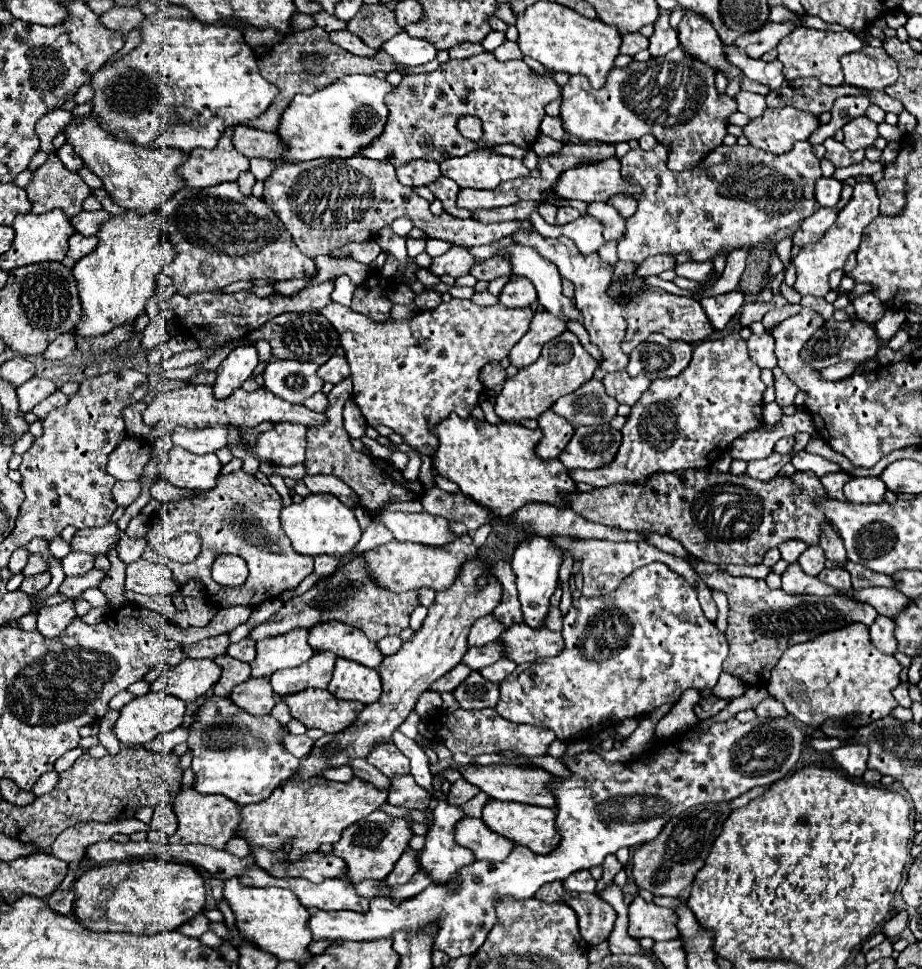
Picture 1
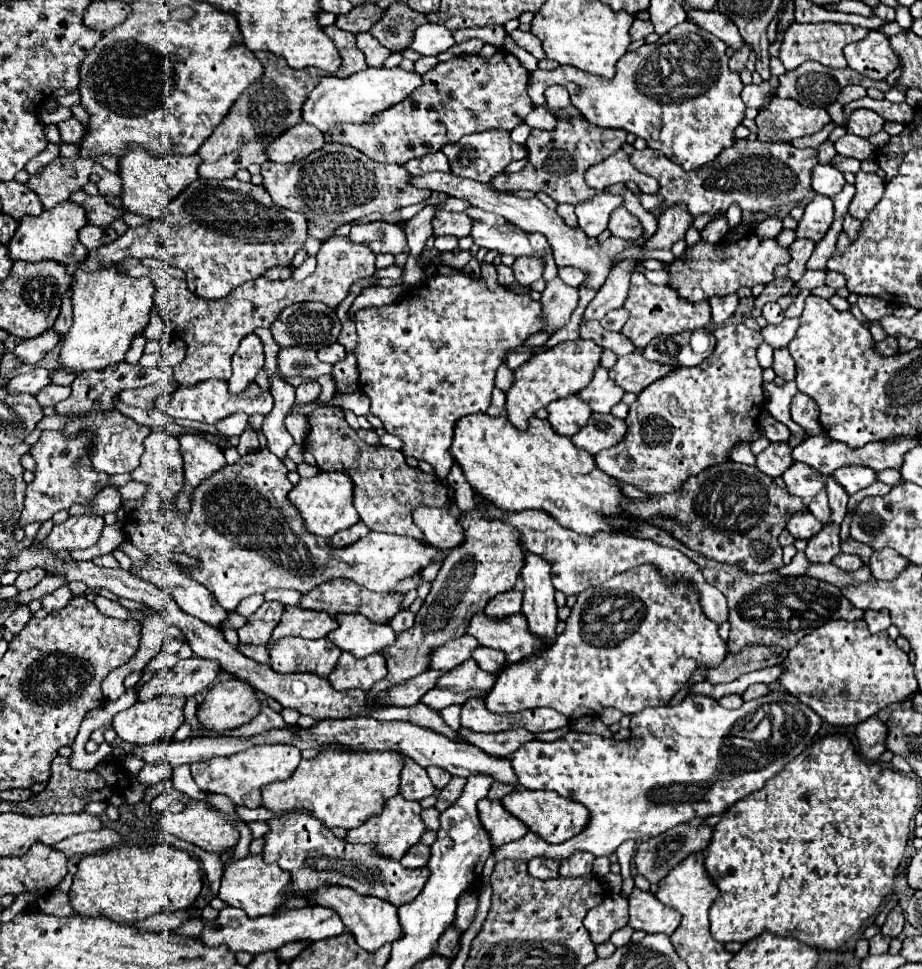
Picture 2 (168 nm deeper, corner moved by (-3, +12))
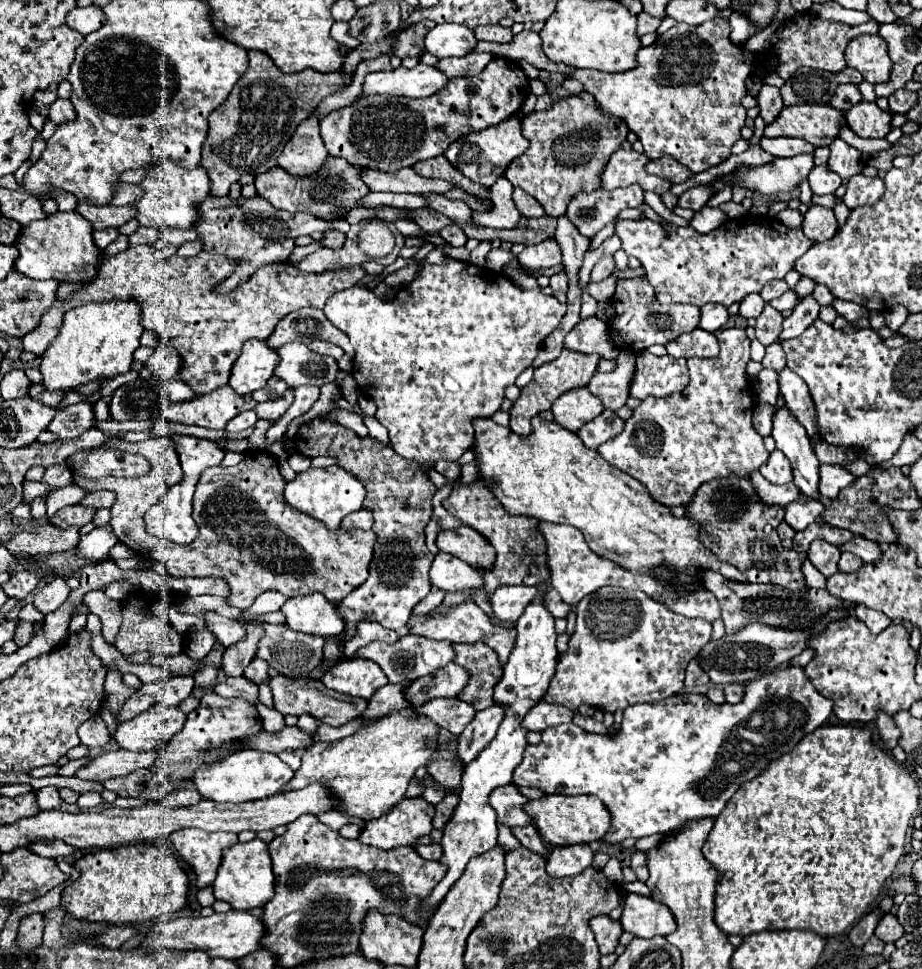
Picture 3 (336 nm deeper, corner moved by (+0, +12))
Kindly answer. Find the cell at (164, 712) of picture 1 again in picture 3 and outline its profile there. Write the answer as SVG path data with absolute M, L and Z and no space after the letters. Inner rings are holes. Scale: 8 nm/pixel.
M152 705L144 713L132 717L132 721L120 723L114 739L122 749L128 751L148 751L154 747L164 747L182 727L186 715L178 707Z

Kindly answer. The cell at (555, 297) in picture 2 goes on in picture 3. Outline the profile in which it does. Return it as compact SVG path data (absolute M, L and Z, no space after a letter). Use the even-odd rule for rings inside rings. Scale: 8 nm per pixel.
M566 273L552 275L552 277L550 277L550 289L552 289L554 295L556 295L558 291L568 291L568 277L566 277Z

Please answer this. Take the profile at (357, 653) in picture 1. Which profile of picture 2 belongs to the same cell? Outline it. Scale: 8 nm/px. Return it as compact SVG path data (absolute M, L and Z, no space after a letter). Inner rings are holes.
M341 613L335 619L339 621L339 629L327 635L329 641L335 643L341 651L347 651L355 657L367 657L371 653L377 653L379 649L387 649L397 639L389 623L373 623L361 613Z

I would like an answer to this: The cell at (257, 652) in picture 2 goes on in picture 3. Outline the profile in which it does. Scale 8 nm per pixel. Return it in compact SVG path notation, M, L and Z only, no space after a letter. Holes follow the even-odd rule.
M254 657L254 659L250 661L250 665L244 669L244 677L260 685L260 683L268 677L268 663L266 663L264 659Z

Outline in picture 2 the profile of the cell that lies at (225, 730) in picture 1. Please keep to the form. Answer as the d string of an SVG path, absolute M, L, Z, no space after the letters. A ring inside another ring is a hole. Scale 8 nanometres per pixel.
M259 745L235 753L231 757L213 757L211 761L199 761L191 765L191 775L201 791L227 795L235 805L259 807L261 805L261 787L273 781L285 781L293 775L301 761L301 751L291 745Z

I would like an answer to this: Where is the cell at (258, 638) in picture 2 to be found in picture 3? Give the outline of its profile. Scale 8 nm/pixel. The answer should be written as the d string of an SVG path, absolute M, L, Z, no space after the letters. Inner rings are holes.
M250 623L246 627L246 637L244 641L238 641L236 645L230 645L224 653L222 659L222 671L230 677L238 677L244 673L248 661L252 661L252 657L256 655L258 649L258 641L264 635L264 627L258 623Z

